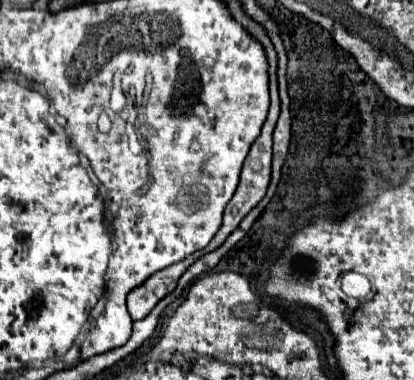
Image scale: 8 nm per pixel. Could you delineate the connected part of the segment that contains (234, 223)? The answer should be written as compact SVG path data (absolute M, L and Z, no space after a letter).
M253 22L251 28L255 30L253 36L263 44L263 48L267 48L267 56L269 56L269 64L271 64L271 70L269 70L269 74L271 74L271 88L269 88L269 90L271 90L271 108L269 108L269 114L267 114L265 124L263 124L263 128L261 128L261 134L259 134L257 140L253 142L253 150L249 150L249 154L247 154L247 158L245 158L245 162L243 162L239 186L237 186L237 190L235 190L235 194L233 194L233 200L225 206L223 224L221 224L219 232L213 236L211 244L205 248L207 252L219 248L219 246L225 242L225 238L227 238L227 236L239 226L239 222L247 216L247 212L253 208L253 204L257 204L257 202L265 196L265 190L267 190L267 184L269 184L269 178L271 178L271 134L273 134L273 128L275 128L275 124L277 124L279 104L281 104L281 102L279 102L279 92L277 92L277 52L275 52L275 46L273 46L273 42L271 42L267 30L263 28L263 24L259 24L259 22L255 24L255 22Z

